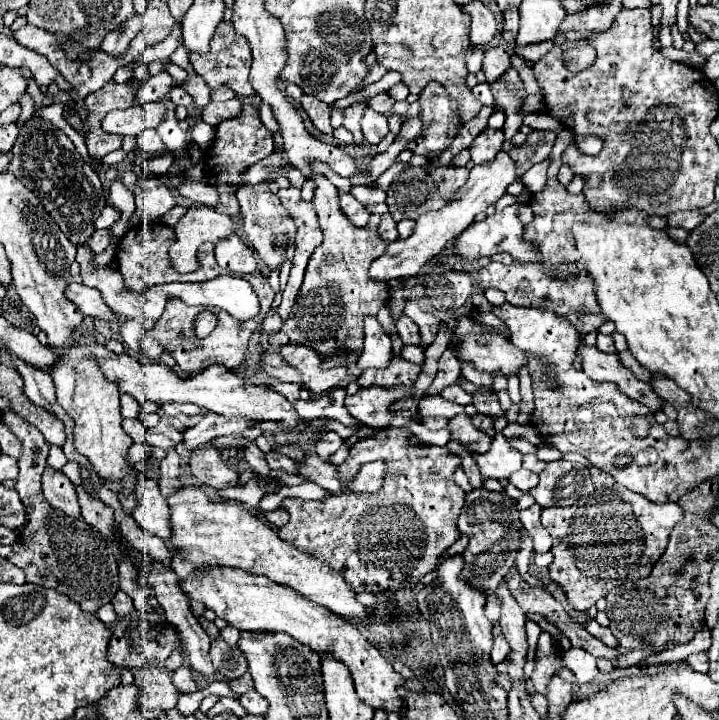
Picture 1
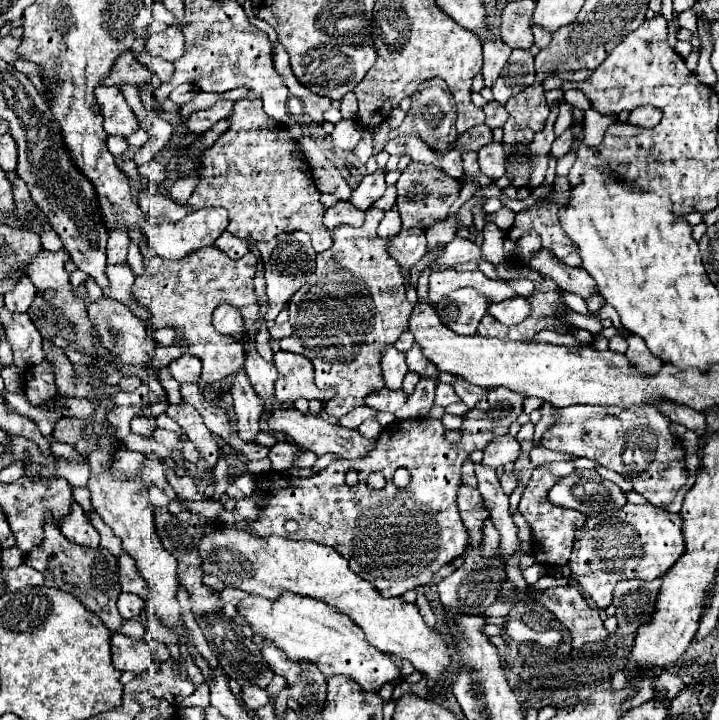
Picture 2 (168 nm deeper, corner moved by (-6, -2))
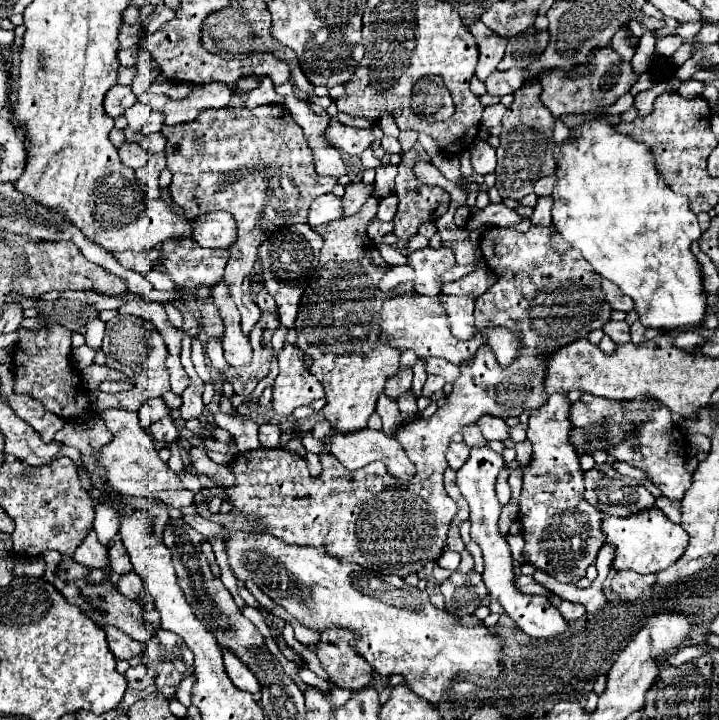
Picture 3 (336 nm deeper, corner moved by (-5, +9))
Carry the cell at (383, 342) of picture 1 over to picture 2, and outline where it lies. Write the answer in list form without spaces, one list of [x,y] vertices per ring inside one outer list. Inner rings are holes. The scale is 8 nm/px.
[[[389,345],[383,351],[383,377],[385,377],[385,387],[391,391],[401,389],[401,383],[407,375],[407,363],[405,363],[405,355],[399,353],[393,345]]]

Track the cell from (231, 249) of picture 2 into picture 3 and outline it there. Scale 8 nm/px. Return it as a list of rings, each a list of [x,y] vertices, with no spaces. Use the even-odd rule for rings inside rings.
[[[210,212],[194,222],[194,240],[206,248],[230,250],[236,240],[236,224],[228,212]]]

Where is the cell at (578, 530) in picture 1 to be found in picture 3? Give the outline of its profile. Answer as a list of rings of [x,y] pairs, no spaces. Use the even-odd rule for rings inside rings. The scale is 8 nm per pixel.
[[[648,508],[646,512],[636,512],[626,518],[608,516],[600,522],[600,530],[606,544],[614,548],[614,570],[634,570],[638,574],[656,574],[670,568],[686,550],[688,536],[680,524],[674,524],[660,508]]]

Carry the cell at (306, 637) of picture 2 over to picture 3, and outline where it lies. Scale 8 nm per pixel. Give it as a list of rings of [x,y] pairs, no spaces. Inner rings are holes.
[[[326,628],[318,636],[320,640],[314,644],[314,652],[332,682],[352,690],[370,684],[374,670],[354,648],[354,632],[348,628]]]

